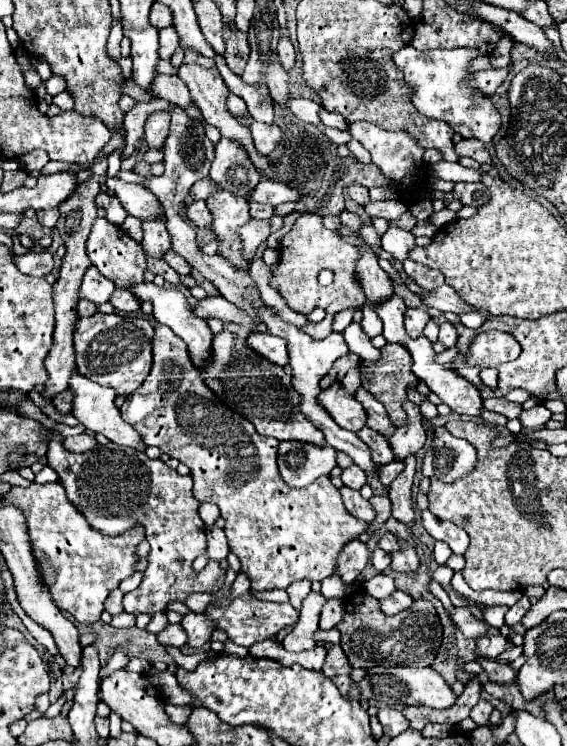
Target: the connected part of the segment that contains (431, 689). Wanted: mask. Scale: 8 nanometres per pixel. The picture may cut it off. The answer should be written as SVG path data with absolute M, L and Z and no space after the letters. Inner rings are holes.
M374 666L366 670L366 678L358 682L360 692L366 700L378 702L382 706L390 708L406 708L406 706L428 706L434 710L444 710L454 706L458 696L452 692L452 688L444 682L444 678L434 668L412 668L412 666Z

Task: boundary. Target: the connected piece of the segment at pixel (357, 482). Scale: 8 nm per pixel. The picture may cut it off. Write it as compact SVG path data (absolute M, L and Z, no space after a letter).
M356 464L348 466L348 468L342 472L342 482L344 482L344 486L348 486L348 488L360 490L360 488L364 486L364 472L362 472L362 468L358 468Z

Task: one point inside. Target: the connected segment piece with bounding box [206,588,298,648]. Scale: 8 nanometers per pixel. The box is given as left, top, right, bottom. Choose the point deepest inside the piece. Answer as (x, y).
(247, 620)

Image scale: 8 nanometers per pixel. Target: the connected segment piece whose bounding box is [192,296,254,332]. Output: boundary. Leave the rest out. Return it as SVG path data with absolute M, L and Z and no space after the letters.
M214 296L214 298L204 298L200 300L192 312L198 316L198 318L218 318L218 320L228 320L228 322L236 322L236 324L242 324L246 326L250 332L254 332L254 322L246 316L246 312L242 312L240 308L236 308L234 304L230 304L226 298L222 296Z

